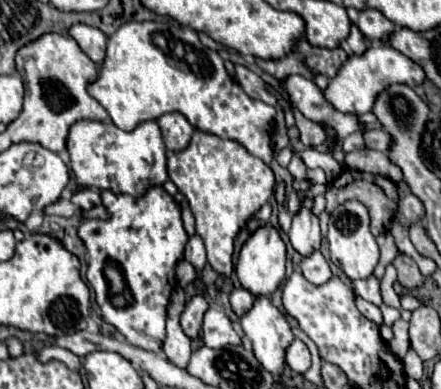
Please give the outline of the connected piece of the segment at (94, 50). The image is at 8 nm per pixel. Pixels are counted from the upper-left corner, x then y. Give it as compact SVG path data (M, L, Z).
M73 24L69 28L69 36L73 36L77 40L77 44L81 46L81 50L97 64L103 62L105 58L105 44L107 44L107 36L95 28L95 26L87 26L87 24Z

